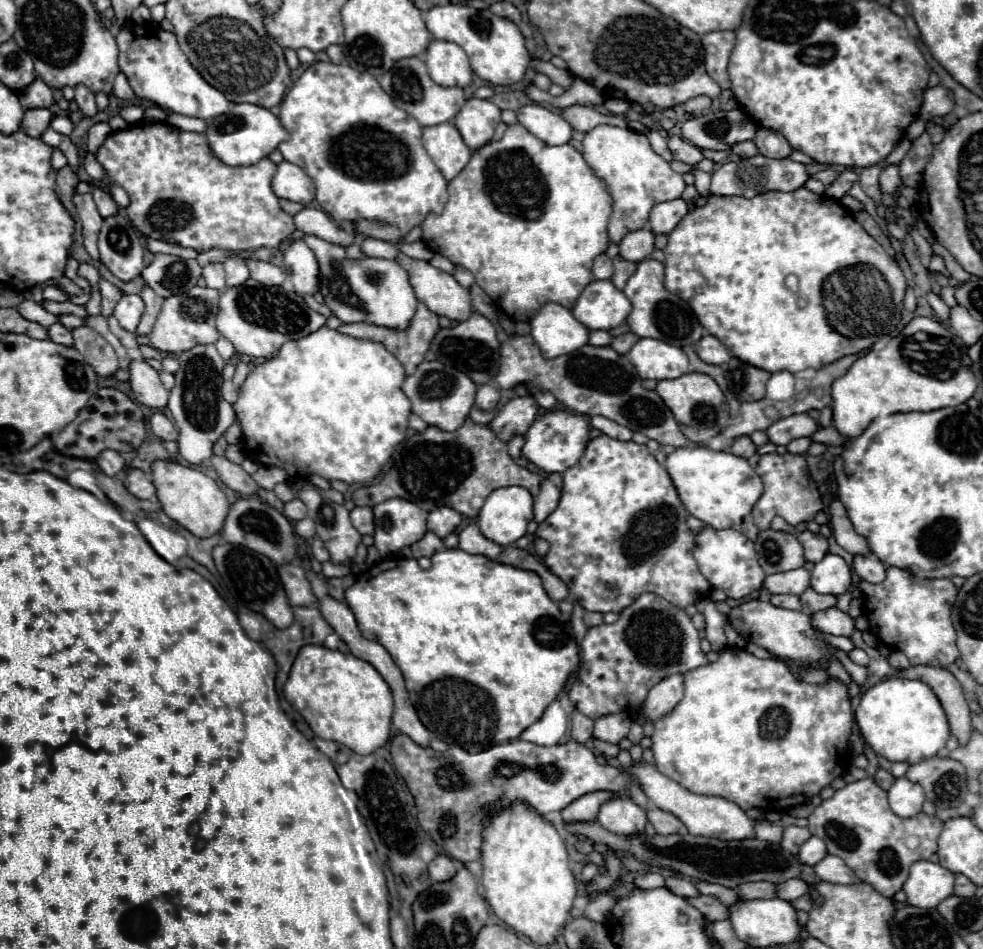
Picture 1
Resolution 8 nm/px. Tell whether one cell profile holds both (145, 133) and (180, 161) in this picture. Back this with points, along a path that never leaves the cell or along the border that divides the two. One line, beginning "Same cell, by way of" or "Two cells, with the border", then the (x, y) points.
Same cell, by way of (153, 144), (158, 163), (167, 163), (178, 156)

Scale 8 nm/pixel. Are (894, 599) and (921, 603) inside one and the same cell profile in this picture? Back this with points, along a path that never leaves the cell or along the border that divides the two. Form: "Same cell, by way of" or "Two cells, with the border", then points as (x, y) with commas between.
Same cell, by way of (907, 605)

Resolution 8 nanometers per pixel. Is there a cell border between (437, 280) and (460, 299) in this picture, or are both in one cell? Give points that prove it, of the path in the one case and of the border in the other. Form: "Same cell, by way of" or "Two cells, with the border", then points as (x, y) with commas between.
Same cell, by way of (449, 293)

